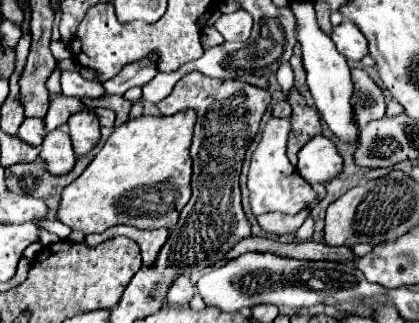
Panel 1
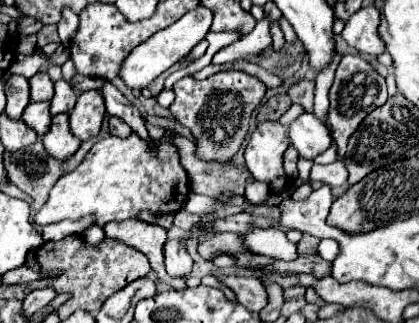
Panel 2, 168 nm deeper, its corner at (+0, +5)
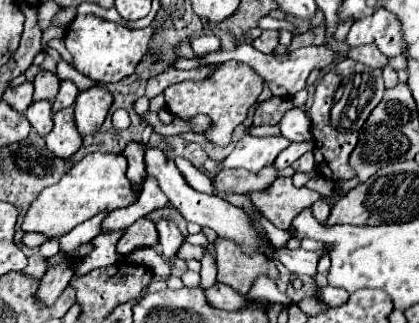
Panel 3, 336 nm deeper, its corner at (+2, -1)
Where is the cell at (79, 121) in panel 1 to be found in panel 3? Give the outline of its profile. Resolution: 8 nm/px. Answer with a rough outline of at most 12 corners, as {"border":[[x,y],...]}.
{"border":[[106,87],[82,91],[74,103],[80,135],[96,133],[112,105]]}

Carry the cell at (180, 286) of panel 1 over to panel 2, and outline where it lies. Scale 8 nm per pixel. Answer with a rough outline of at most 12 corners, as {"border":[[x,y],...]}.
{"border":[[168,239],[164,245],[166,271],[172,277],[186,277],[192,257],[184,243]]}

